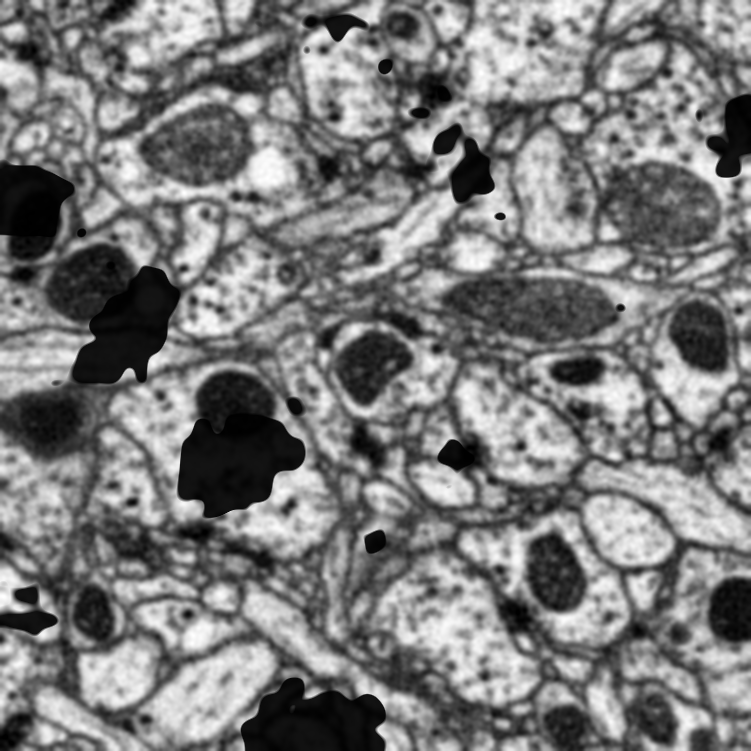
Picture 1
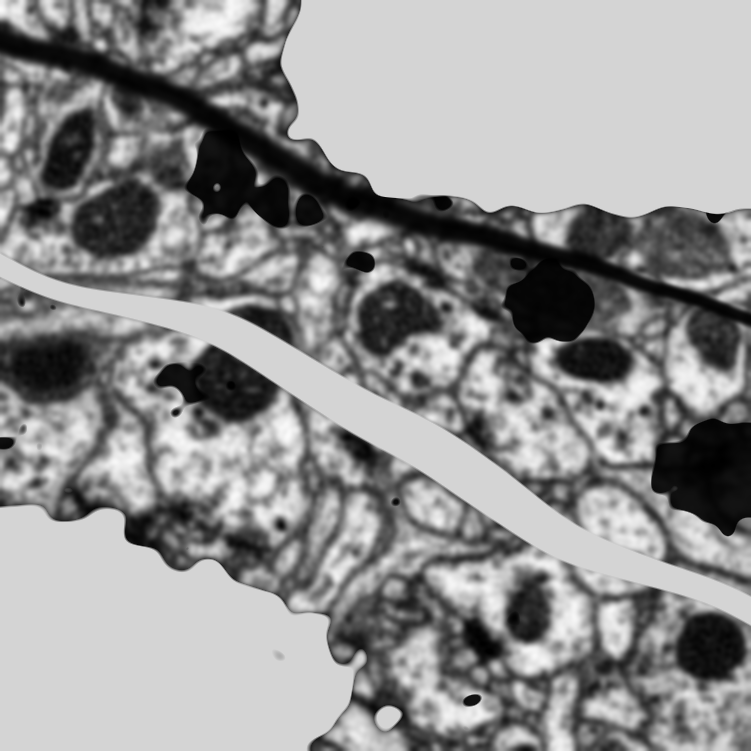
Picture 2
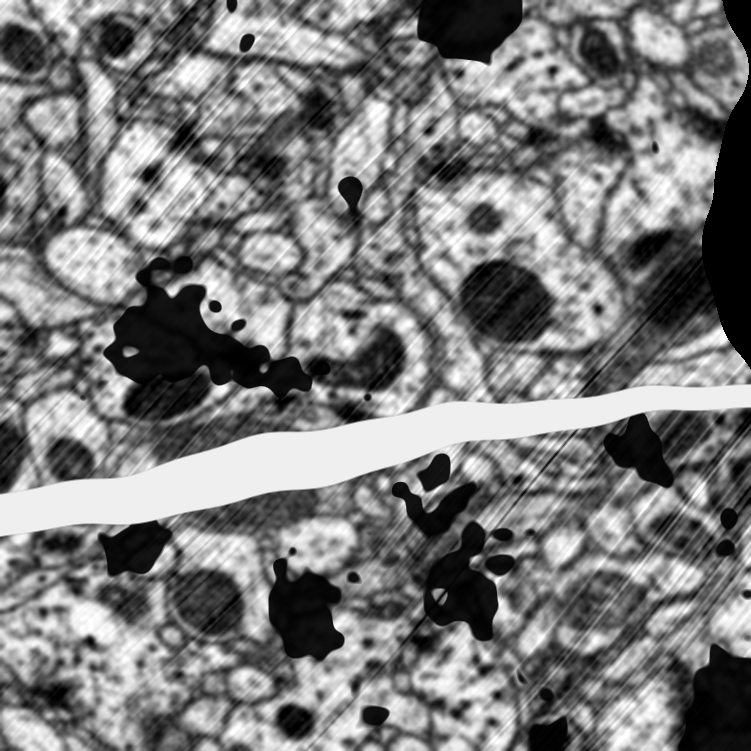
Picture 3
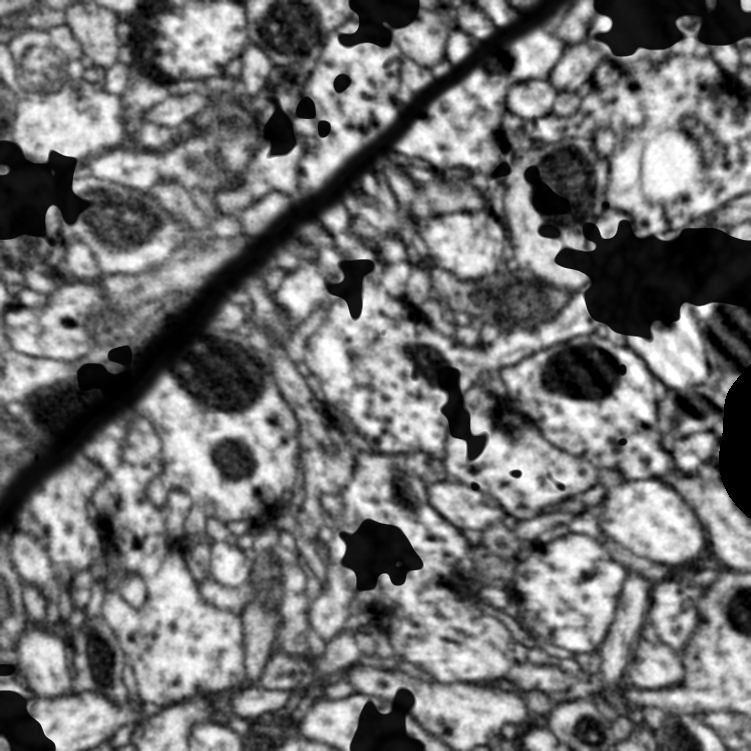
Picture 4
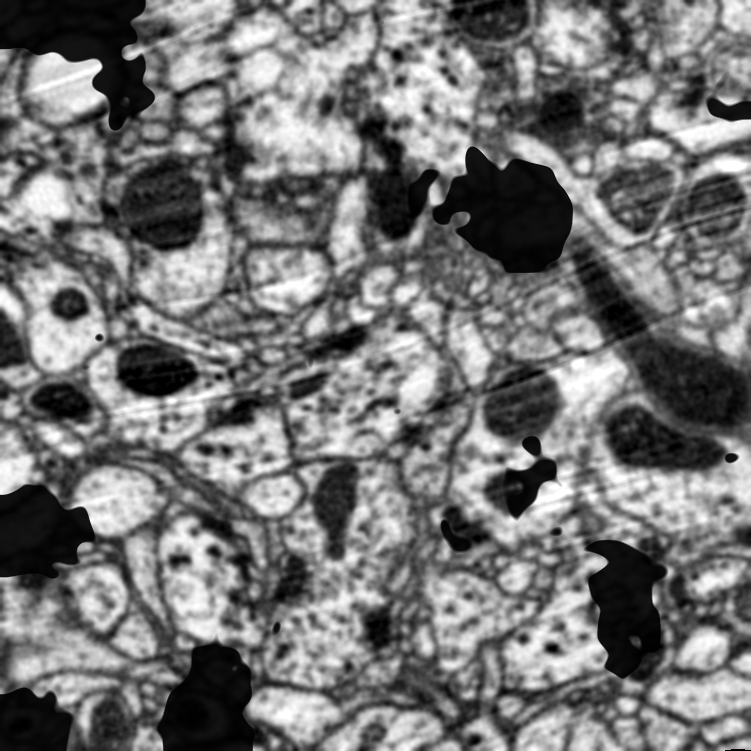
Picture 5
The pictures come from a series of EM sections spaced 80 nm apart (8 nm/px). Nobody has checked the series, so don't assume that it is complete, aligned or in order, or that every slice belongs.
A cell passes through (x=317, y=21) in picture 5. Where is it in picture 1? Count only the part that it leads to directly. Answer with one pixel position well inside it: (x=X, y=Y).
(x=450, y=20)

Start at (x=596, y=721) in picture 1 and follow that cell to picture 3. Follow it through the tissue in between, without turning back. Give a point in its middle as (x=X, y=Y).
(x=100, y=124)

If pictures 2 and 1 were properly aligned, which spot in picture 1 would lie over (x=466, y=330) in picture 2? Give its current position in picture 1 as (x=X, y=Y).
(x=449, y=361)

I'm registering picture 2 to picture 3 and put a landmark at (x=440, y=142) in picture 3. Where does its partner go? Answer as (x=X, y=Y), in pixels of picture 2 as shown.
(x=244, y=573)

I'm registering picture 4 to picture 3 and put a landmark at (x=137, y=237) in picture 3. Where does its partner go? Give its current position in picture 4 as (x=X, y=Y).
(x=597, y=546)

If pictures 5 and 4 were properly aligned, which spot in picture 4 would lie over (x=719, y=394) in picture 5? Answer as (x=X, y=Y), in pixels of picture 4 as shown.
(x=61, y=413)

